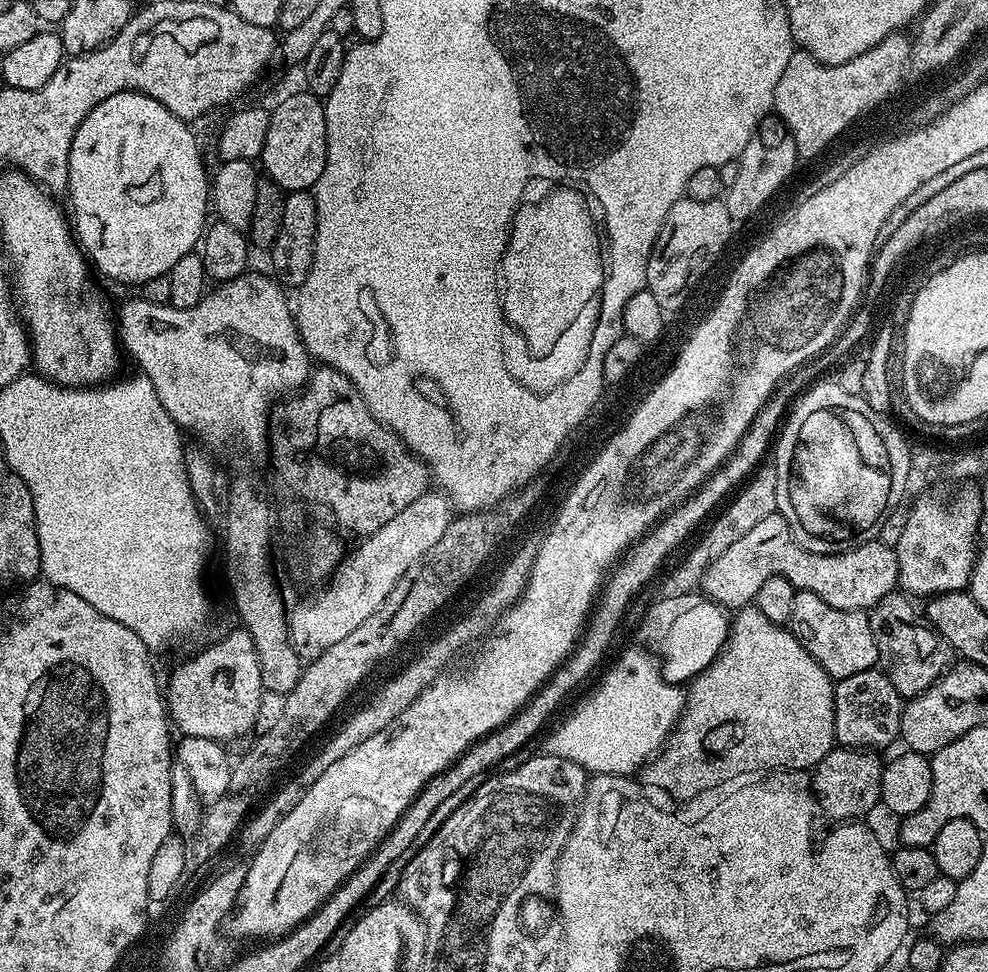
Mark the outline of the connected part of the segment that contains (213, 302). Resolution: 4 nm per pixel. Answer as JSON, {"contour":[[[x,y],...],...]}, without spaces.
{"contour":[[[249,270],[243,276],[225,280],[219,286],[213,287],[197,304],[189,308],[174,308],[169,303],[155,304],[143,298],[126,301],[121,306],[120,312],[118,308],[118,339],[123,351],[127,355],[129,352],[140,363],[139,371],[150,378],[154,391],[158,394],[158,402],[162,402],[162,406],[166,406],[170,418],[185,433],[193,432],[194,435],[204,439],[205,445],[236,444],[240,440],[241,446],[249,448],[252,452],[258,451],[260,447],[263,449],[268,443],[270,409],[283,397],[280,395],[287,388],[303,389],[310,379],[310,367],[308,368],[310,357],[304,348],[304,343],[300,340],[300,331],[296,329],[296,317],[290,307],[290,300],[284,297],[285,289],[271,275],[268,276],[259,276],[255,270]]]}

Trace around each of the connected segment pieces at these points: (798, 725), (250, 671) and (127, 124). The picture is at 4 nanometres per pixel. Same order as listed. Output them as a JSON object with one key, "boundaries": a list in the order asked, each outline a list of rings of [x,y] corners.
{"boundaries":[[[[755,606],[739,609],[731,621],[728,641],[724,643],[724,649],[716,655],[716,661],[710,666],[706,666],[706,670],[699,672],[695,680],[687,685],[684,712],[680,715],[680,720],[676,723],[675,728],[672,729],[672,734],[662,751],[644,765],[642,775],[638,780],[639,787],[642,789],[643,795],[648,798],[653,798],[652,796],[677,796],[680,800],[686,800],[692,795],[710,798],[714,788],[710,788],[707,784],[716,784],[716,781],[723,780],[724,776],[729,777],[735,772],[739,772],[748,778],[751,777],[751,772],[771,774],[777,770],[815,769],[816,764],[822,762],[822,758],[826,758],[826,754],[831,752],[836,744],[836,731],[834,730],[835,697],[836,690],[832,677],[826,674],[826,670],[822,670],[822,666],[818,666],[818,662],[814,662],[814,658],[802,647],[797,636],[793,636],[787,627],[770,622],[770,618],[766,618],[766,614],[762,614]]],[[[247,630],[228,632],[217,644],[209,646],[205,652],[197,654],[193,660],[185,662],[166,680],[166,707],[171,723],[184,732],[185,737],[206,738],[217,742],[229,742],[235,736],[244,736],[256,724],[260,716],[260,699],[266,696],[262,686],[260,659],[254,650],[254,638]]],[[[123,92],[106,98],[106,102],[94,106],[94,110],[90,110],[90,114],[82,122],[82,126],[78,126],[78,130],[74,134],[74,142],[70,146],[66,196],[72,199],[70,216],[74,221],[75,239],[86,253],[87,259],[94,265],[97,273],[100,271],[102,275],[109,276],[110,279],[117,280],[120,284],[142,286],[146,282],[150,282],[150,278],[167,276],[180,259],[186,258],[186,254],[197,251],[210,220],[210,172],[204,169],[204,160],[200,157],[196,136],[188,128],[191,127],[174,114],[170,114],[170,110],[166,110],[166,106],[162,106],[162,102],[141,92]]]]}

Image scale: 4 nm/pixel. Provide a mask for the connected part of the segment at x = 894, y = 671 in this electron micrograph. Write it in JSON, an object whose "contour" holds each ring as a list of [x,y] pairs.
{"contour":[[[895,591],[878,601],[868,612],[870,630],[874,630],[874,642],[880,655],[879,667],[890,678],[901,698],[920,696],[946,671],[946,664],[932,660],[938,645],[936,632],[921,613],[920,616],[916,613],[911,602],[907,595]]]}

